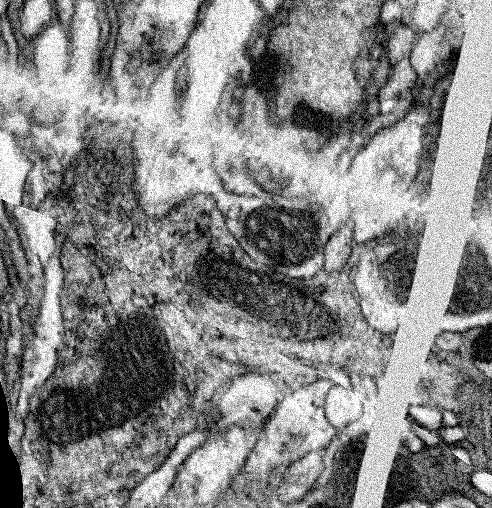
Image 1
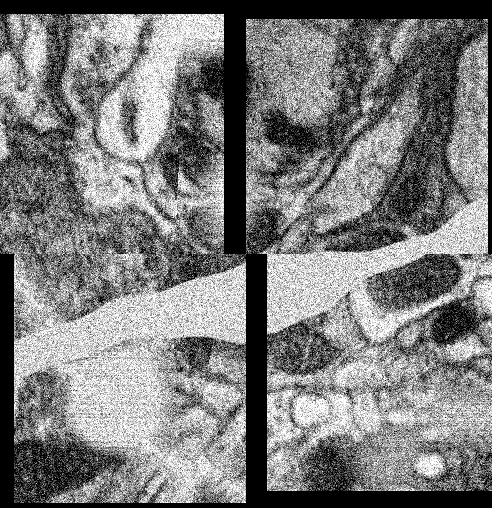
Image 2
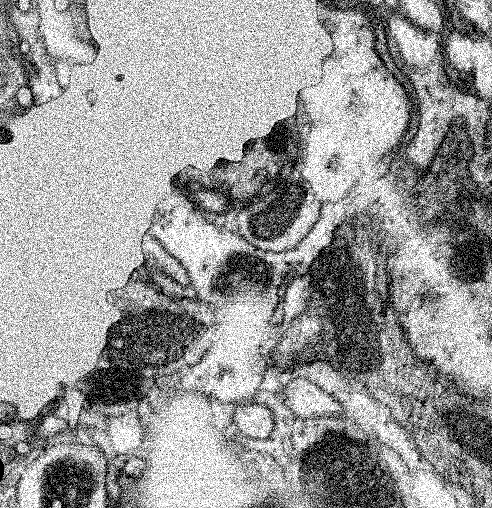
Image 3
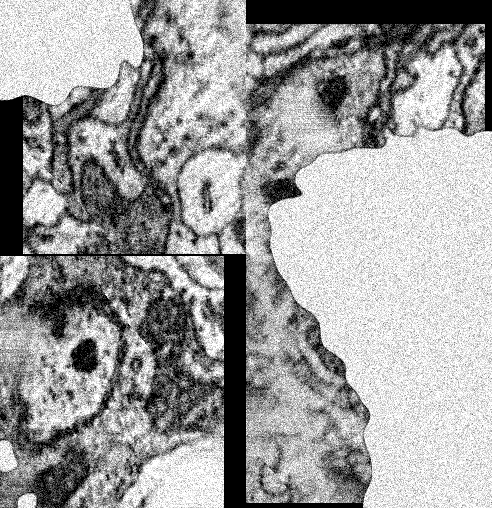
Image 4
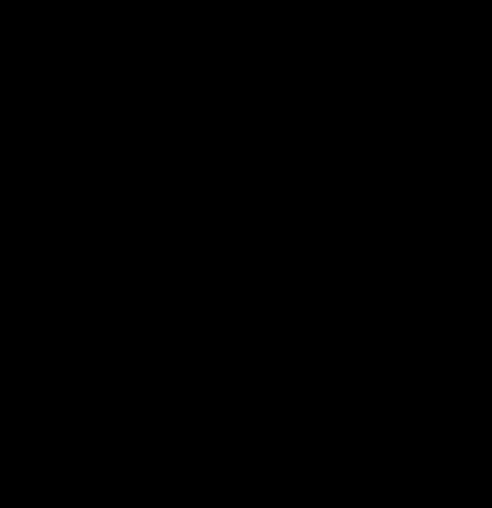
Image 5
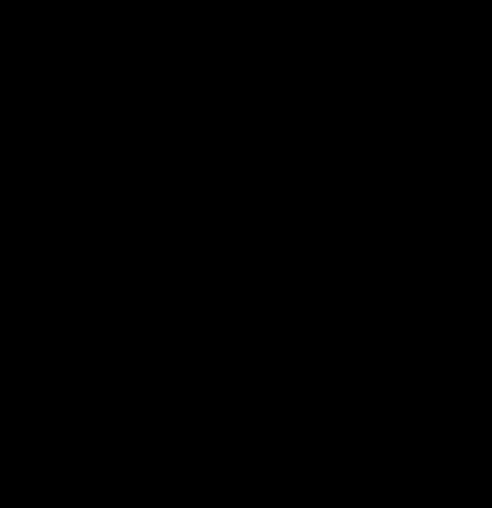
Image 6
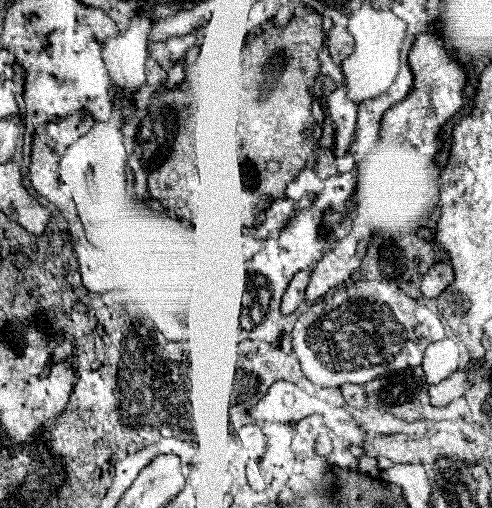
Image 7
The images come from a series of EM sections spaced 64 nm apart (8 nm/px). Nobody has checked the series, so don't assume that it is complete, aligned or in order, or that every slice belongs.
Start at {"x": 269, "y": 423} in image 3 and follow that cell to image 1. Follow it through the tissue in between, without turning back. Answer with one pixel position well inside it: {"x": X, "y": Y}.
{"x": 343, "y": 406}

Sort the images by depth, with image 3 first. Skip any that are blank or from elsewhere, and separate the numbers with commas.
3, 4, 7, 2, 1

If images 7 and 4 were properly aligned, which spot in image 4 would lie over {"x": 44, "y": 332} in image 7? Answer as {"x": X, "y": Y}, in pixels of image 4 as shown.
{"x": 88, "y": 321}

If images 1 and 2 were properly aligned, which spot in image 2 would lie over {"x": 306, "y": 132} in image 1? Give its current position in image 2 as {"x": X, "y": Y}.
{"x": 287, "y": 146}

